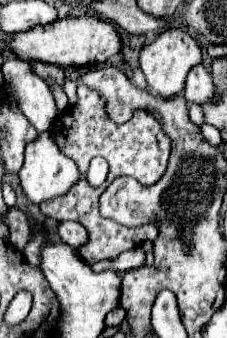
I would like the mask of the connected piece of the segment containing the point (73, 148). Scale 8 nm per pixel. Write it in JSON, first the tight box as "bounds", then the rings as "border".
{"bounds":[52,86,170,186],"border":[[[78,86],[78,106],[70,108],[52,126],[52,138],[58,148],[72,158],[80,172],[88,170],[94,156],[102,156],[110,164],[106,186],[118,176],[132,176],[140,184],[156,184],[168,164],[170,138],[162,132],[162,124],[146,110],[136,110],[124,124],[114,124],[106,114],[106,100],[88,86]]]}

